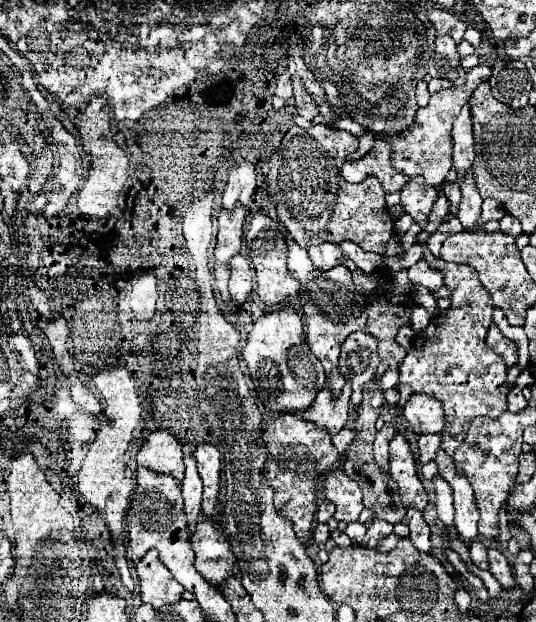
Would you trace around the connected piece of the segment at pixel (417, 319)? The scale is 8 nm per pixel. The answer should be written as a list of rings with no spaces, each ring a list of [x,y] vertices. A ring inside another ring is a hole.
[[[418,305],[416,308],[412,309],[411,328],[416,332],[416,334],[423,332],[431,320],[432,316],[423,306]]]

